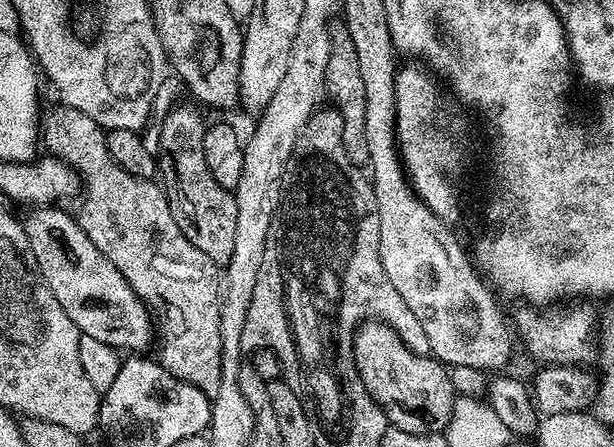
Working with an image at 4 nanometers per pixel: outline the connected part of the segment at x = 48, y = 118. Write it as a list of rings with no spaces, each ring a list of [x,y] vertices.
[[[56,106],[46,111],[44,108],[39,139],[48,154],[69,164],[79,176],[83,194],[79,199],[81,208],[75,211],[77,223],[149,308],[155,320],[156,342],[161,342],[161,366],[195,385],[204,395],[217,395],[221,380],[218,264],[195,249],[183,229],[175,225],[162,184],[160,187],[153,179],[140,179],[119,169],[107,153],[106,128],[91,121],[87,113],[79,113],[79,109]]]

